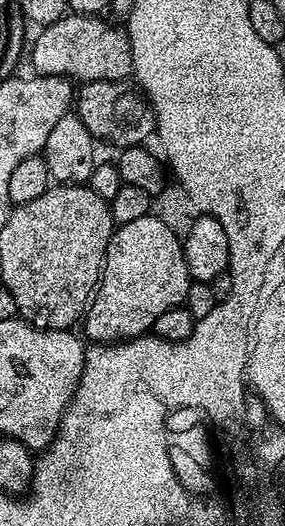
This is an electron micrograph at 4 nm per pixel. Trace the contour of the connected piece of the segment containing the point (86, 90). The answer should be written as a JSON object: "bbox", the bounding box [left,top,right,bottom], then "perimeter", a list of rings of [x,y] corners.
{"bbox":[73,79,156,149],"perimeter":[[[102,79],[82,84],[73,103],[74,114],[79,116],[85,129],[97,141],[112,143],[115,149],[138,147],[156,134],[155,113],[142,90],[134,82],[122,79]]]}

